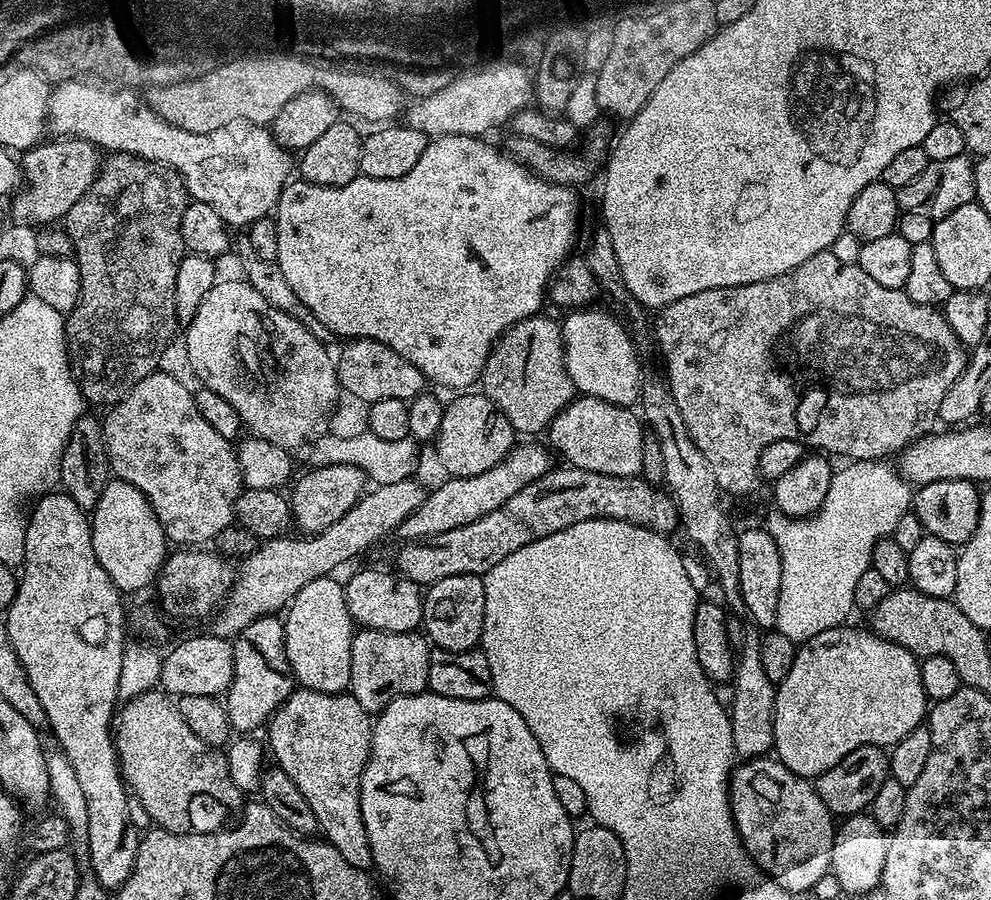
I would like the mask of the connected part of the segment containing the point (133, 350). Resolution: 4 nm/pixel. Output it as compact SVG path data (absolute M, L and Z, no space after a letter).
M114 152L101 163L100 172L94 178L90 190L86 190L84 197L78 202L74 202L74 206L70 206L70 210L63 218L62 227L68 233L72 243L75 262L80 267L80 301L74 306L72 312L67 313L64 321L64 335L68 345L68 359L72 365L72 376L89 405L114 405L138 381L157 371L159 364L156 363L159 362L160 355L163 354L164 347L168 344L168 339L175 334L176 327L178 327L176 318L176 283L178 282L180 259L186 255L180 227L182 226L182 214L189 202L188 187L184 184L184 178L172 168L167 168L164 164L156 164L152 160L143 160L141 156L131 156L128 152Z

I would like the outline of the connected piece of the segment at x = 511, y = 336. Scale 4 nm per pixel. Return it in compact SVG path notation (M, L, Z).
M537 314L518 322L513 328L507 328L503 336L492 347L491 354L486 358L484 373L479 378L483 395L494 402L494 406L510 422L513 433L540 432L543 433L552 419L566 407L577 395L570 374L564 361L564 329L561 321L551 320L545 314Z

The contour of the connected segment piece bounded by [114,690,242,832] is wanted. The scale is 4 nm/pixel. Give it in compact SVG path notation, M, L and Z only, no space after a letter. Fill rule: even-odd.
M163 690L148 691L129 698L123 707L114 724L119 767L127 791L155 827L185 831L185 808L196 794L210 794L228 810L241 807L242 793L230 778L227 755L219 747L202 742L184 724L179 703L172 696Z

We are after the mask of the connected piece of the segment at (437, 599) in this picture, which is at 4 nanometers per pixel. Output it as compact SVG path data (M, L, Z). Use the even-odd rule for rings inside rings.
M454 574L450 578L442 578L427 585L423 598L422 632L439 651L470 652L479 645L486 618L486 590L483 576Z

